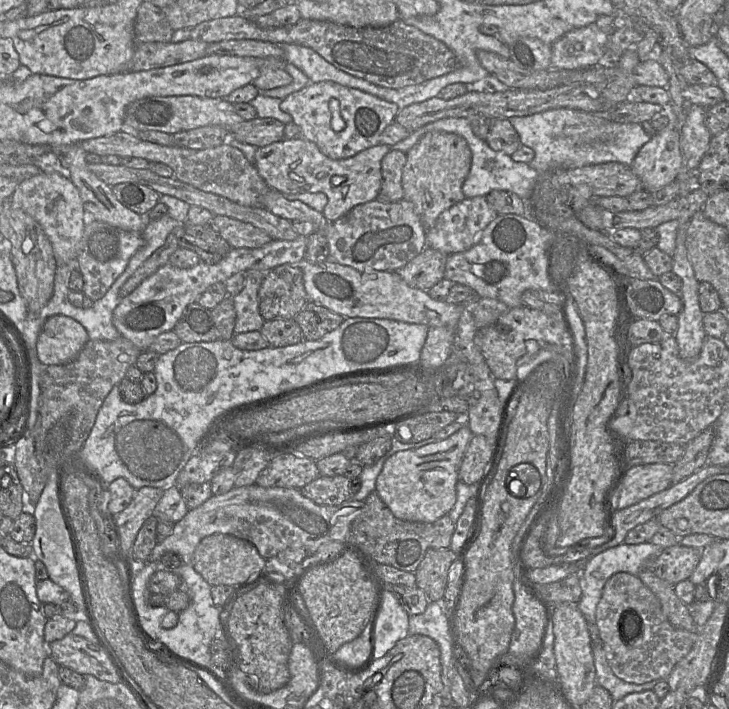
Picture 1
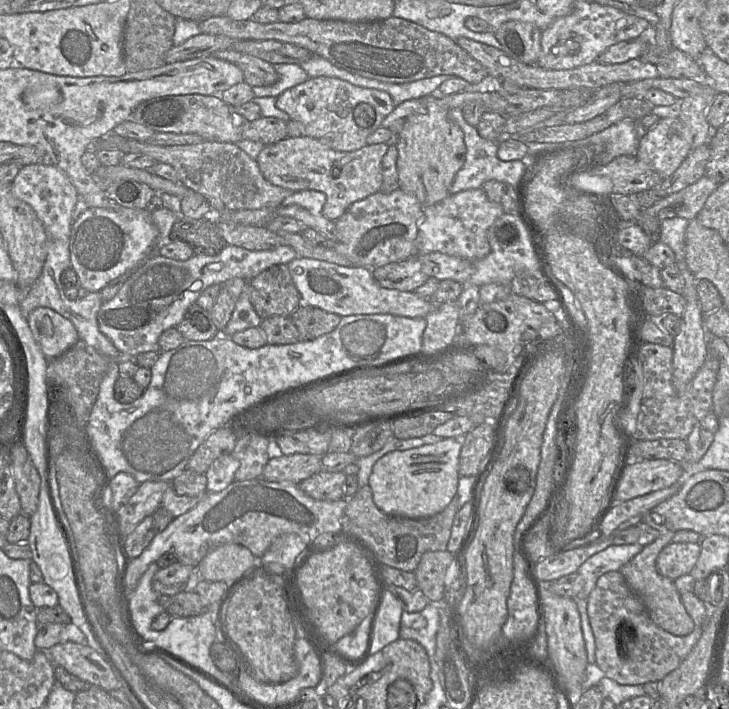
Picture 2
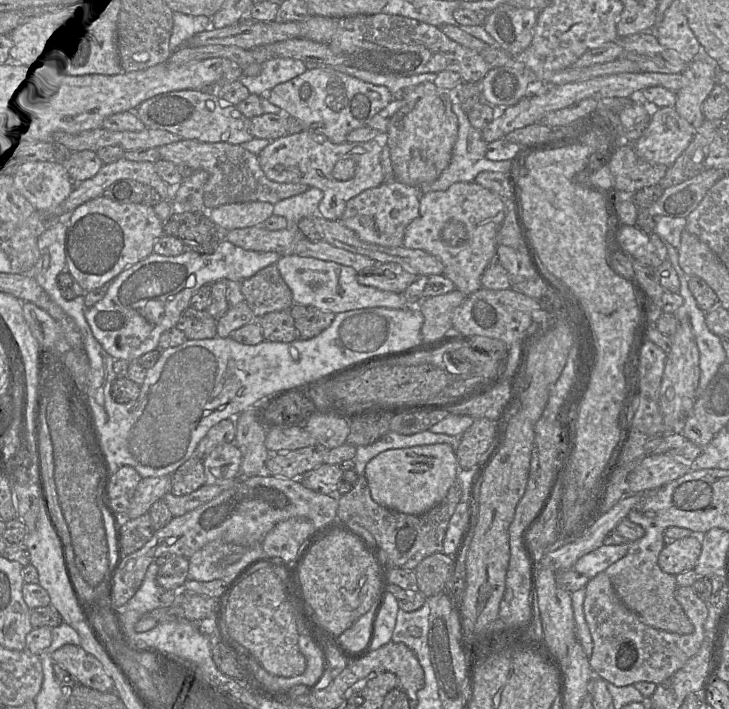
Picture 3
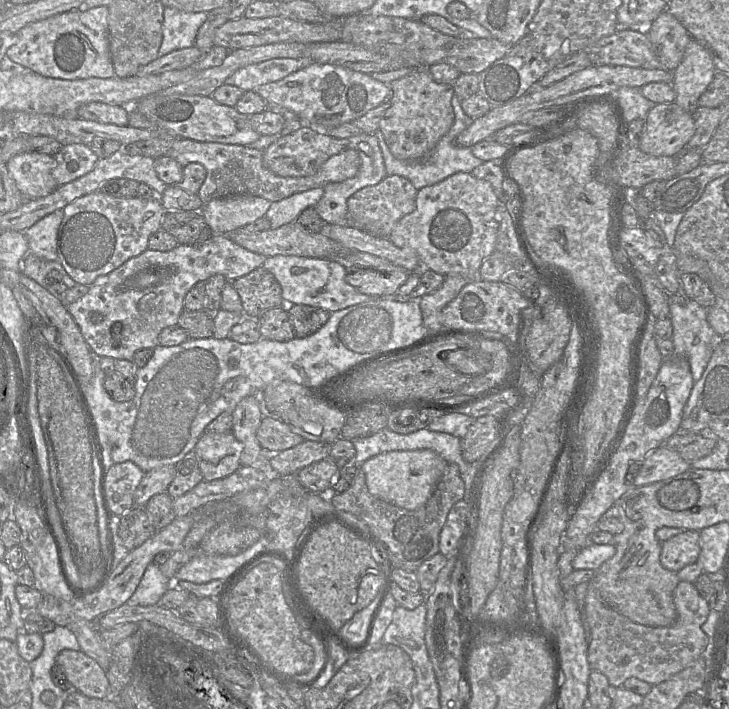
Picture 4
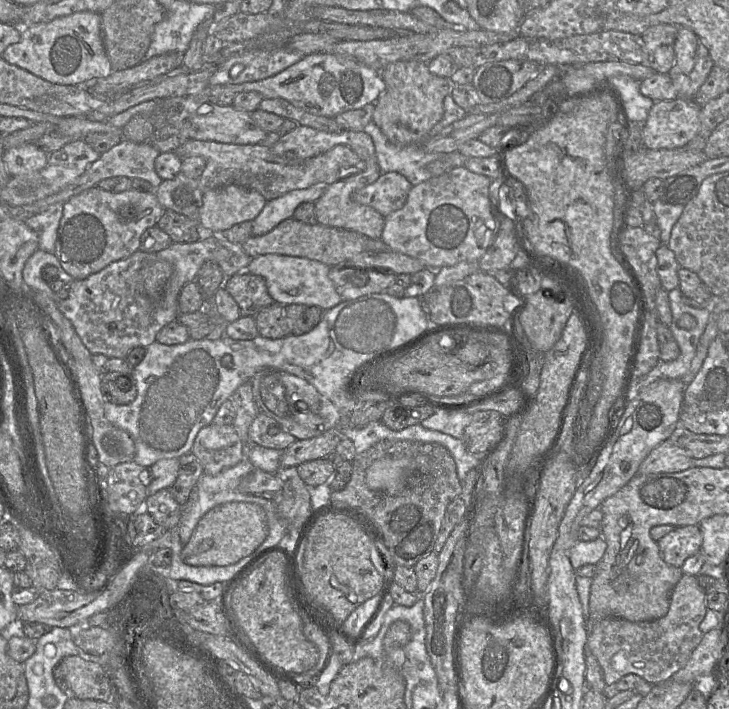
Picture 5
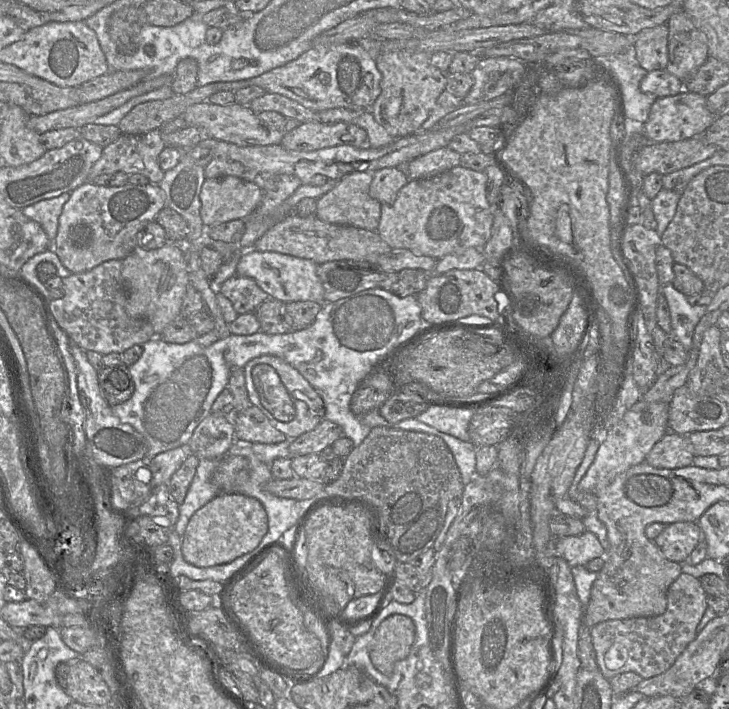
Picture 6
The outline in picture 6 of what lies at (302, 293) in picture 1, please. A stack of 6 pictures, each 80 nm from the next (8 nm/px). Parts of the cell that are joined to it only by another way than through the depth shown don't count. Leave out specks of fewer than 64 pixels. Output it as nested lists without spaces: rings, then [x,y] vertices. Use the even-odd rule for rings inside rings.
[[[237,274],[225,280],[218,292],[231,301],[238,314],[255,313],[257,307],[270,297],[255,280]]]

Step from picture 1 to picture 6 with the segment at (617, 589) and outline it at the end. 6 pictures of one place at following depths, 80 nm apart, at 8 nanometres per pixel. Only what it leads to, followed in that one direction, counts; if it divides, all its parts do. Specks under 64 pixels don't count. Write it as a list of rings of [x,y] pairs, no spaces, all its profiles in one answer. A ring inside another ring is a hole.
[[[682,573],[667,591],[667,607],[662,615],[607,620],[594,625],[590,634],[602,675],[610,680],[617,674],[635,672],[649,679],[664,673],[696,638],[696,627],[707,608],[707,593],[699,579]]]

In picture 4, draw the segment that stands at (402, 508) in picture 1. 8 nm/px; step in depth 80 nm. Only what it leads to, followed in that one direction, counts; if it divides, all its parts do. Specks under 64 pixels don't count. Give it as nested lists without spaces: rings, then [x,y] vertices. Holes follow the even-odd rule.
[[[404,450],[378,454],[366,460],[361,469],[372,495],[397,507],[416,510],[431,497],[447,464],[447,461],[433,450]]]

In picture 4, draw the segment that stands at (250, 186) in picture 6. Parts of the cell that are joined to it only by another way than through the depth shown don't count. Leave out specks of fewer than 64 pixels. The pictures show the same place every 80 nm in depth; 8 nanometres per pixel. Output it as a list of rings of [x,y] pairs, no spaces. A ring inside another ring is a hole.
[[[250,195],[215,198],[204,204],[201,213],[214,234],[228,235],[263,217],[271,203]]]

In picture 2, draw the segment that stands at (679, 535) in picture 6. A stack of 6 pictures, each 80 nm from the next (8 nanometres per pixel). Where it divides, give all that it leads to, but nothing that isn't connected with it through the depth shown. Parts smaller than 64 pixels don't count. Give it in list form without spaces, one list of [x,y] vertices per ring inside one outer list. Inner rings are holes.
[[[671,541],[659,553],[656,568],[660,574],[672,580],[690,574],[701,553],[701,545],[696,542]]]

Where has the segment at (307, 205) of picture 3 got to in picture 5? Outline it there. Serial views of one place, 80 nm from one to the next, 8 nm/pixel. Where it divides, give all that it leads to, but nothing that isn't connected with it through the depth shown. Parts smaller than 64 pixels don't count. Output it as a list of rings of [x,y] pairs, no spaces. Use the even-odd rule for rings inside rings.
[[[317,183],[309,188],[292,190],[276,199],[267,200],[260,214],[253,219],[253,236],[260,236],[280,222],[294,216],[296,208],[304,202],[316,202],[328,184]]]

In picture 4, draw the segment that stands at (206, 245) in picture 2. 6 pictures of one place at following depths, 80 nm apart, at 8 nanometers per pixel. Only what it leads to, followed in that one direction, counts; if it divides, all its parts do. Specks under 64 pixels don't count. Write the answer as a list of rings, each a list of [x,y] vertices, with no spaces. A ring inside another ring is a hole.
[[[165,210],[161,229],[173,235],[179,244],[197,246],[213,235],[201,211]]]

